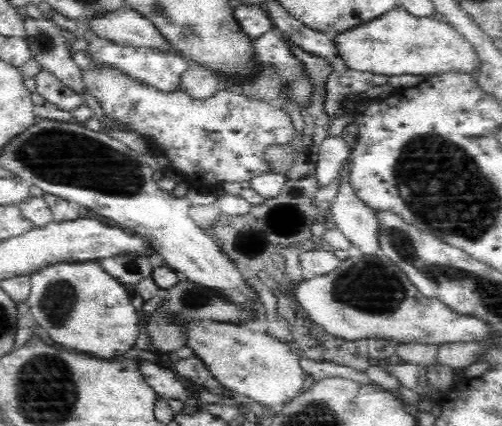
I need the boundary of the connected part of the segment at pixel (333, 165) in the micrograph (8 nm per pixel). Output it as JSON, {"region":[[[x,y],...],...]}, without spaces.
{"region":[[[342,135],[339,136],[328,136],[323,140],[320,144],[317,163],[317,172],[316,177],[317,180],[321,183],[321,185],[327,185],[331,180],[333,180],[341,168],[341,166],[348,161],[349,154],[351,152],[351,148],[349,144],[345,141]]]}

